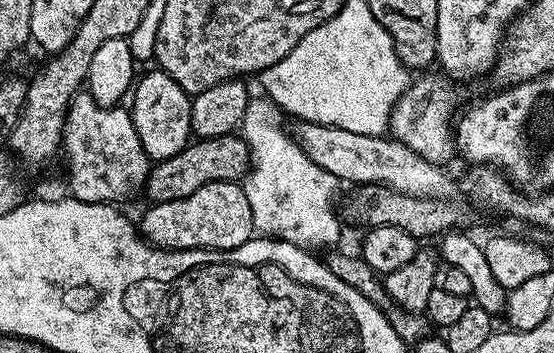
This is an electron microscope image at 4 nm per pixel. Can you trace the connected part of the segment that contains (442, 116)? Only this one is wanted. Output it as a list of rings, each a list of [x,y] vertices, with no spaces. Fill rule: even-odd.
[[[429,75],[418,76],[421,78],[417,82],[414,80],[398,99],[390,115],[388,128],[392,136],[407,147],[411,147],[411,151],[415,151],[431,163],[441,165],[455,157],[455,129],[451,124],[454,120],[453,89],[444,76],[441,76],[442,78],[425,76]]]

